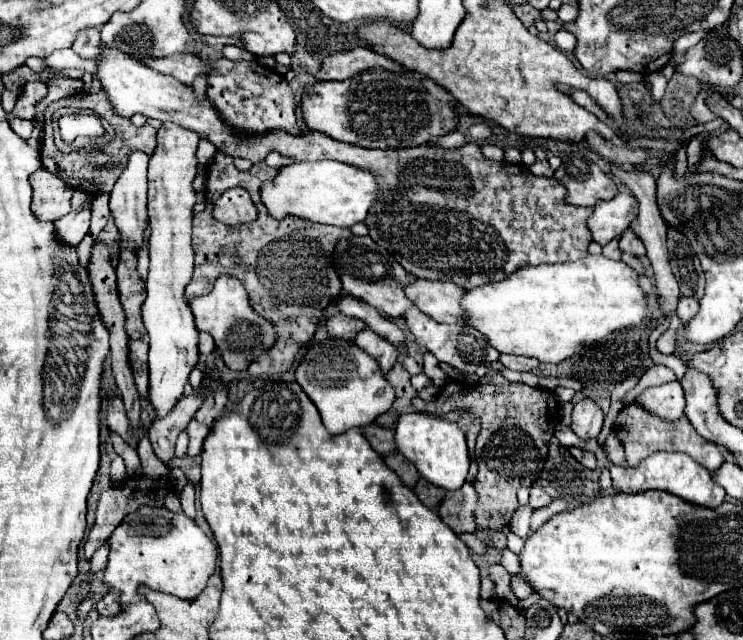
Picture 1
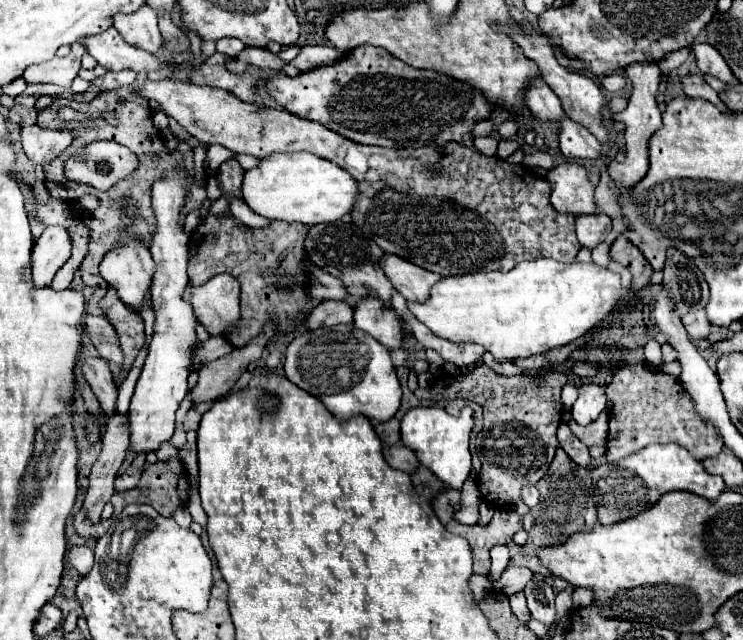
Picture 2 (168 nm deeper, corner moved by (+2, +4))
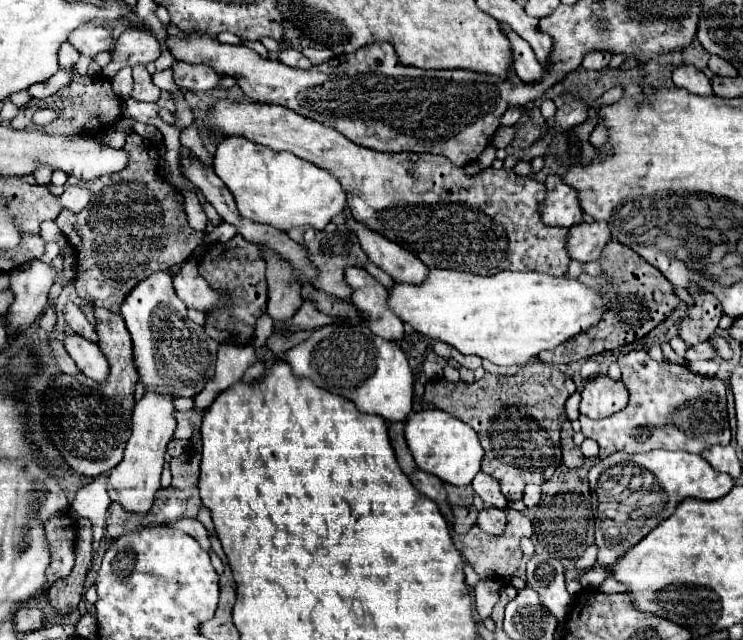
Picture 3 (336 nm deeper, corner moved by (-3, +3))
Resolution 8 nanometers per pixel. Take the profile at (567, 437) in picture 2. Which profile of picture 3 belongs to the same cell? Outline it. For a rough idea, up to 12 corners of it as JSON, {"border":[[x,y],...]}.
{"border":[[569,420],[561,430],[563,464],[579,468],[585,456],[573,442]]}

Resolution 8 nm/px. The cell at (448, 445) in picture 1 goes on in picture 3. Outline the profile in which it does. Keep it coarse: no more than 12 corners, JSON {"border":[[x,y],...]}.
{"border":[[439,408],[411,414],[415,464],[467,486],[483,448],[475,430]]}

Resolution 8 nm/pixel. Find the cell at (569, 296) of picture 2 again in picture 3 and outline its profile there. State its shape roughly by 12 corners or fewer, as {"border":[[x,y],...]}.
{"border":[[431,270],[389,306],[417,332],[523,366],[599,324],[567,274]]}

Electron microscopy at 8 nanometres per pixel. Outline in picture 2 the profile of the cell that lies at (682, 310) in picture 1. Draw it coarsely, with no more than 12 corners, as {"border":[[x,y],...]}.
{"border":[[704,309],[686,313],[682,323],[692,339],[710,335]]}

